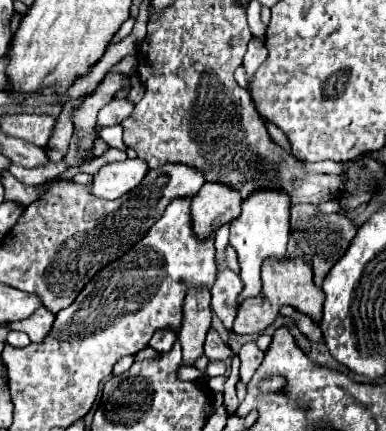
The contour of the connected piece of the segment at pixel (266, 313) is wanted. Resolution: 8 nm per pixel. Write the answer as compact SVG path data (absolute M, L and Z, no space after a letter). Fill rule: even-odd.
M302 258L296 260L266 260L262 266L262 294L256 298L244 300L244 304L238 310L238 316L234 320L232 332L236 334L262 334L268 326L274 324L274 320L280 314L282 306L292 306L298 312L312 318L314 324L322 318L322 304L324 304L324 292L312 282L312 268Z

